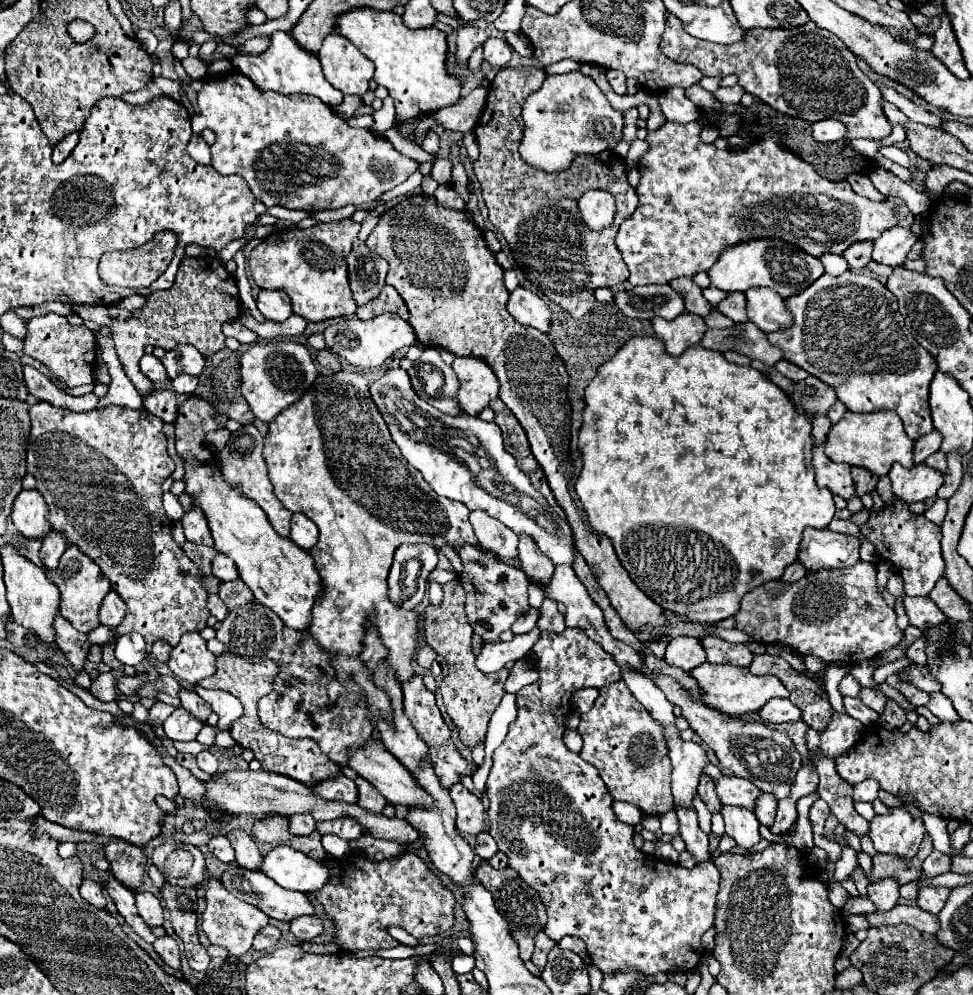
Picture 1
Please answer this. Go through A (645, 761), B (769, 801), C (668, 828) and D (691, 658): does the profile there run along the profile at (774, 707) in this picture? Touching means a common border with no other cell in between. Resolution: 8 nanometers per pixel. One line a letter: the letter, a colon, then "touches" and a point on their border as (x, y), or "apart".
A: apart
B: apart
C: apart
D: apart

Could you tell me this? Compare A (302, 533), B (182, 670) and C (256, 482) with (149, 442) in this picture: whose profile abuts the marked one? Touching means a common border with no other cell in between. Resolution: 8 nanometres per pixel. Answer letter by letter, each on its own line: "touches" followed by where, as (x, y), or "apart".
A: apart
B: touches (182, 635)
C: apart

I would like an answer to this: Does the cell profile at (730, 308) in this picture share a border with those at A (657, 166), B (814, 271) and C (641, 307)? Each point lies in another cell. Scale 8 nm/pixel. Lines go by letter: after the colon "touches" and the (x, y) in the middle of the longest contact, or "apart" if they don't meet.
A: apart
B: touches (735, 291)
C: apart

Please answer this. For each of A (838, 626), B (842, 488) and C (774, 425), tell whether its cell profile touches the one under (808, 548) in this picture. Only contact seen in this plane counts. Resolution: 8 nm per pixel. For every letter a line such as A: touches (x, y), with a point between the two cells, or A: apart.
A: touches (833, 568)
B: apart
C: touches (801, 537)

